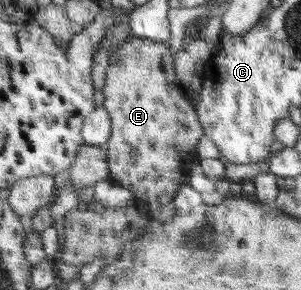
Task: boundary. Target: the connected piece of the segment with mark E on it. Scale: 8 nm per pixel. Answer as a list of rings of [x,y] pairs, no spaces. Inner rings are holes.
[[[131,38],[119,45],[111,55],[110,64],[106,69],[105,84],[101,91],[105,96],[103,107],[107,109],[112,121],[112,132],[100,147],[107,154],[112,181],[133,192],[135,198],[147,201],[150,211],[157,214],[161,211],[161,205],[169,203],[177,195],[183,176],[190,174],[185,173],[185,169],[190,169],[191,163],[194,163],[193,159],[198,152],[195,147],[205,136],[203,125],[197,121],[191,103],[179,89],[177,77],[173,73],[173,57],[167,43]]]

